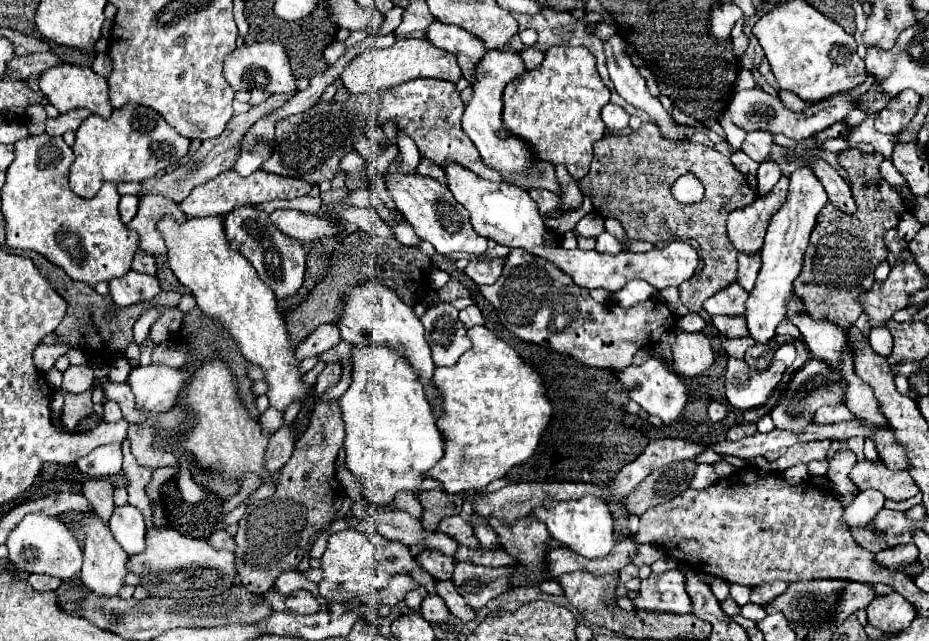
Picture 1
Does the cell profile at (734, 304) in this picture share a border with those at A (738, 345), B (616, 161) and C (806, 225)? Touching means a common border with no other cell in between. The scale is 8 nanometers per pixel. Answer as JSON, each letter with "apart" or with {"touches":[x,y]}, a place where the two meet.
{"A":"apart","B":{"touches":[716,293]},"C":{"touches":[744,305]}}

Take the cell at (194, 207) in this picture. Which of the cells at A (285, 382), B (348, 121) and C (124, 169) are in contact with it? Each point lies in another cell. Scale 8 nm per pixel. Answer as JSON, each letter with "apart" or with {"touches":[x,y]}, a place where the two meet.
{"A":{"touches":[204,216]},"B":{"touches":[286,175]},"C":"apart"}

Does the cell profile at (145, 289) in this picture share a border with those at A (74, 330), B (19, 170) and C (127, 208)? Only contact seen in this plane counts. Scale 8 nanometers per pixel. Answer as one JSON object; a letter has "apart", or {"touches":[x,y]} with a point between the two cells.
{"A":{"touches":[138,301]},"B":{"touches":[119,276]},"C":"apart"}

